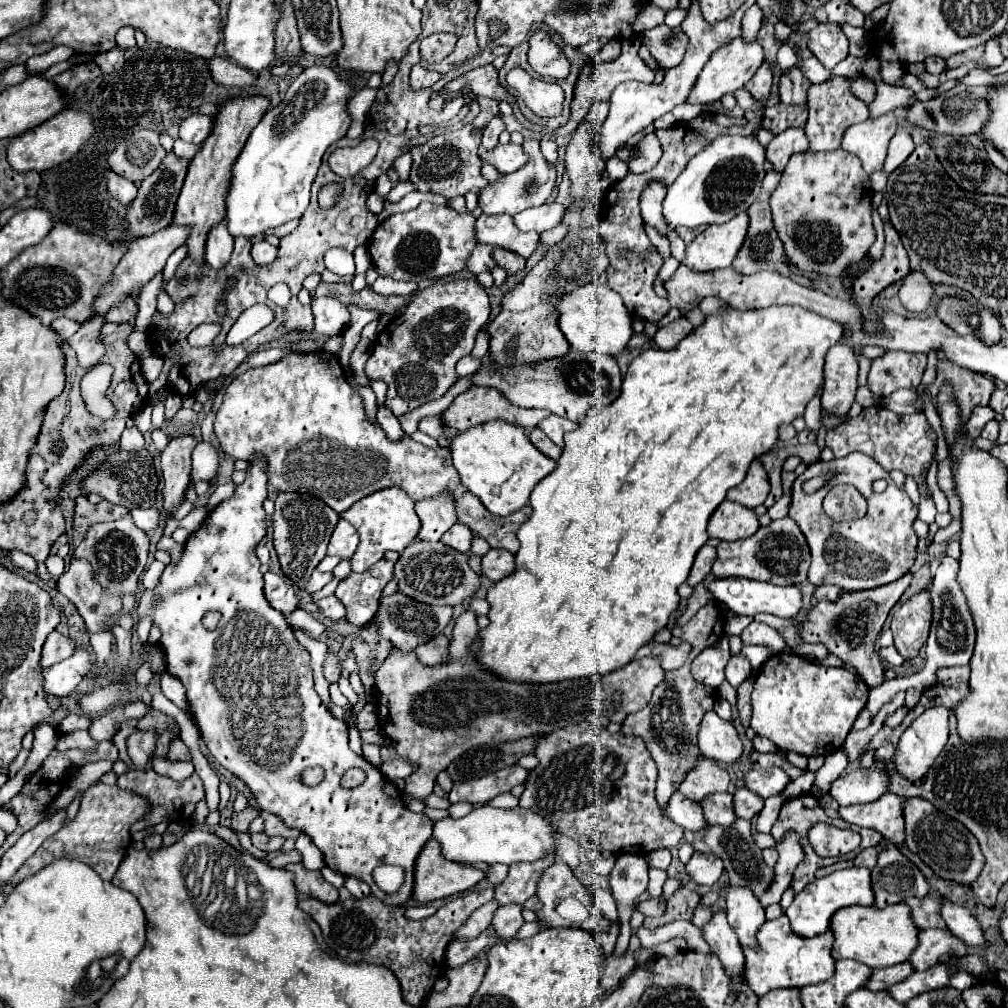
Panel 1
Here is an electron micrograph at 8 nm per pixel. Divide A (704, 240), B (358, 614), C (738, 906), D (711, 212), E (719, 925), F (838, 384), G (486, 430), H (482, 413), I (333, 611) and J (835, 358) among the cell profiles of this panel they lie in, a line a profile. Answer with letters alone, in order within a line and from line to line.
A
B
C
D
E
F J
G
H
I

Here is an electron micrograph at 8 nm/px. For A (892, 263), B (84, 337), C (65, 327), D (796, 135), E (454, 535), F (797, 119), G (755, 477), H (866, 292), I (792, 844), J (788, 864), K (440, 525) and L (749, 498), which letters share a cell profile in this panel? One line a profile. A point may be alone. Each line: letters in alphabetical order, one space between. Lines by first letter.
A H
B
C
D
E
F
G L
I J
K

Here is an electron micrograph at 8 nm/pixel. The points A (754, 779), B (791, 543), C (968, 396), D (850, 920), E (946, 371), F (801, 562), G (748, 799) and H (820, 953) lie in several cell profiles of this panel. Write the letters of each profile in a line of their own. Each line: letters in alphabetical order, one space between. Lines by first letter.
A
B F
C E
D
G
H

